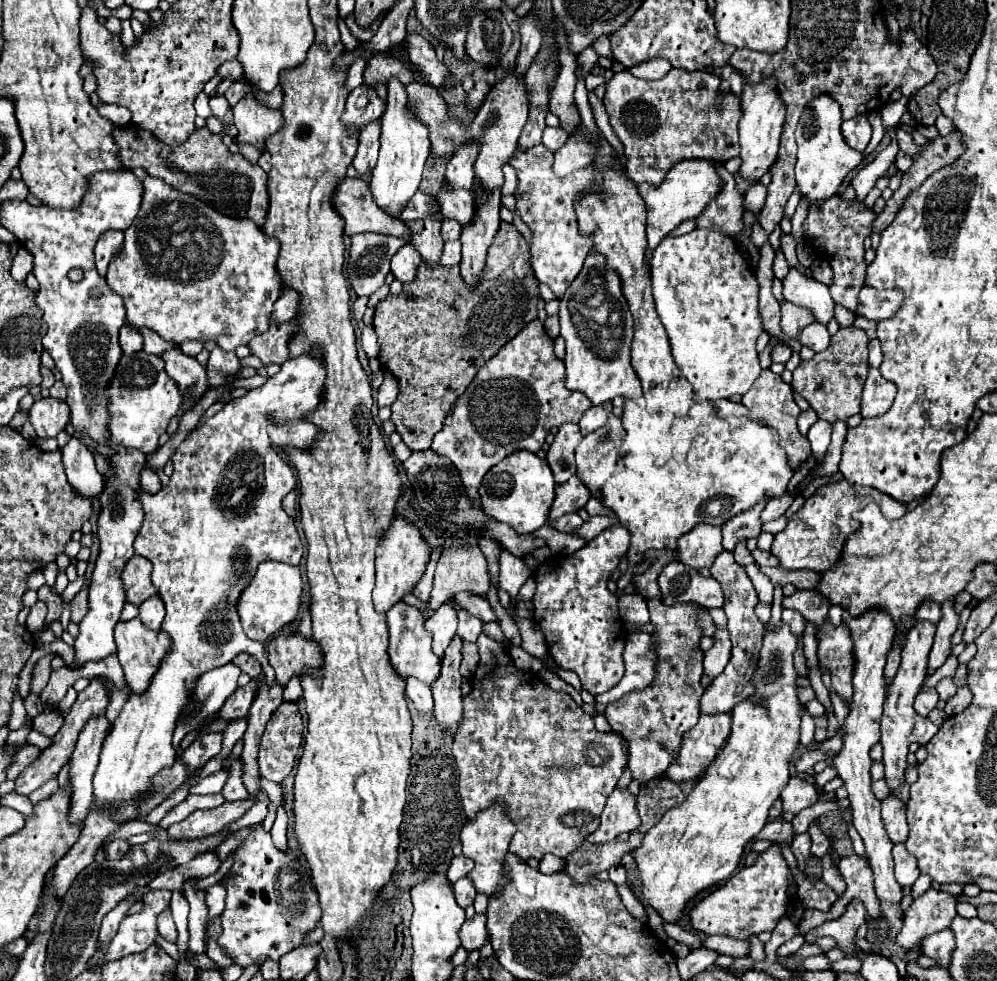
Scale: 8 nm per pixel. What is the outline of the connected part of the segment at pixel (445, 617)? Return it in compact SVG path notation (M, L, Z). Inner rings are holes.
M442 604L436 610L436 616L434 618L428 618L426 630L432 632L432 638L434 638L432 648L438 654L438 658L444 656L444 650L450 644L452 634L456 634L456 624L458 624L456 610L450 604Z

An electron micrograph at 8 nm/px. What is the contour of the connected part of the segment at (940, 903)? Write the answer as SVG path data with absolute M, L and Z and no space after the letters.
M928 888L906 910L904 926L896 942L906 950L910 950L922 938L948 928L954 916L956 916L956 898L948 892Z

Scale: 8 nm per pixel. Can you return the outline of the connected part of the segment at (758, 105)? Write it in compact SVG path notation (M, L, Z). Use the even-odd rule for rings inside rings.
M764 80L760 84L744 86L744 92L742 92L742 120L738 124L740 158L742 158L740 176L746 178L750 184L760 182L760 178L776 162L782 124L784 124L784 104L782 104L780 96L776 94L776 82Z

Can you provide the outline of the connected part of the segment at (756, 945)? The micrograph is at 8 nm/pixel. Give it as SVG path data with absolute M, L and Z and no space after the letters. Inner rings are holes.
M752 936L750 942L750 958L756 960L756 962L762 962L766 960L766 954L764 954L764 944L758 940L758 936Z

